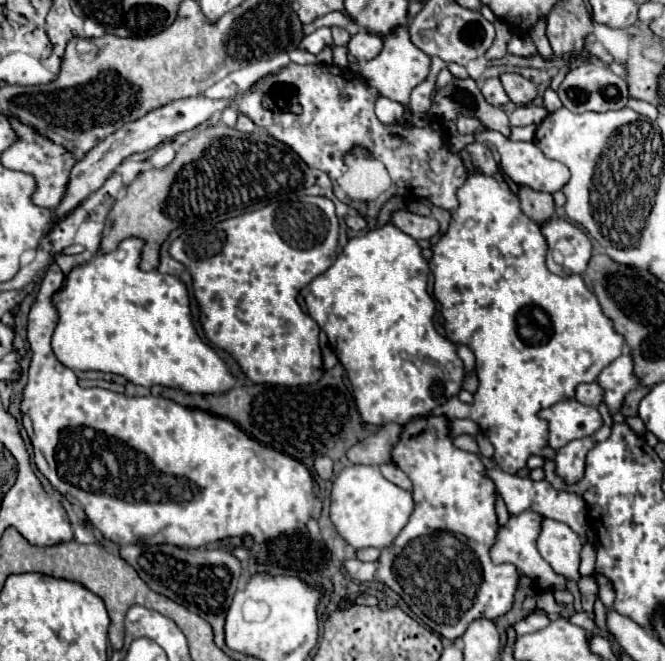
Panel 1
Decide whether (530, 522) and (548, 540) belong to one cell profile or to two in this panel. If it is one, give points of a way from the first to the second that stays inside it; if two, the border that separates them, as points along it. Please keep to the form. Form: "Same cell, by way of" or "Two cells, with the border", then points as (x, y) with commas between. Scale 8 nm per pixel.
Two cells, with the border (544, 518), (541, 533), (537, 540), (539, 552), (549, 563), (549, 566), (559, 576), (566, 579), (568, 583)

